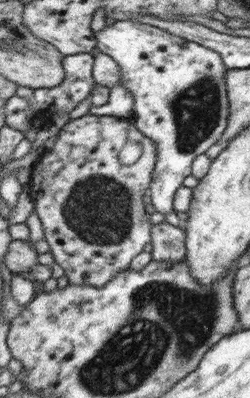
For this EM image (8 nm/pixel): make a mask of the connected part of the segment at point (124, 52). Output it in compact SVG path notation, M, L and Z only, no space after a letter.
M122 20L116 21L112 26L105 26L99 32L92 34L92 40L95 43L94 50L100 51L108 54L115 60L121 69L121 85L125 85L131 92L134 98L134 105L132 108L131 119L137 130L150 138L152 142L156 144L156 161L153 169L153 178L151 180L151 185L149 192L151 192L151 203L155 207L156 212L165 216L167 213L173 212L173 202L175 193L179 191L179 188L183 187L183 180L185 177L191 175L192 172L192 162L200 154L205 154L211 145L218 144L225 132L228 125L228 119L232 117L231 110L229 109L228 96L227 96L227 85L226 85L226 70L228 69L220 54L211 50L210 48L205 48L201 44L191 42L190 40L185 40L181 36L175 36L166 30L161 30L156 26L149 26L148 24L141 24L135 20Z

